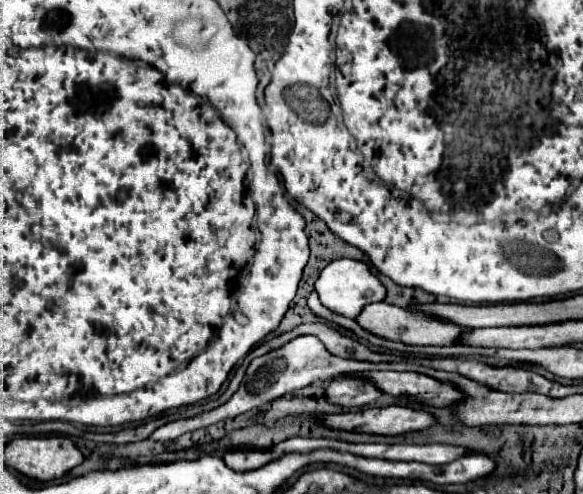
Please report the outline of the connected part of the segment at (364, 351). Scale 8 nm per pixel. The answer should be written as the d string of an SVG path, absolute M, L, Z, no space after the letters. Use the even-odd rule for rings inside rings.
M307 323L307 325L299 325L297 329L293 329L291 333L285 333L285 343L291 341L295 335L303 335L303 333L309 333L309 335L317 335L323 345L339 355L339 357L353 357L353 359L365 359L365 361L389 361L389 355L387 353L377 353L377 351L371 351L369 347L357 343L355 339L343 335L341 331L333 329L331 325L327 323Z

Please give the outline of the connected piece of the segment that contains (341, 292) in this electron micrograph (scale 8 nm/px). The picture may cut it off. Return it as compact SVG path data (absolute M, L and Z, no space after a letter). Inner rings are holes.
M335 259L331 261L319 275L317 283L315 283L315 291L319 293L319 299L323 301L323 305L327 305L329 309L345 315L345 317L359 317L359 313L365 309L365 305L369 303L377 303L377 301L385 301L387 297L387 289L383 287L383 283L371 273L369 265L357 259Z

